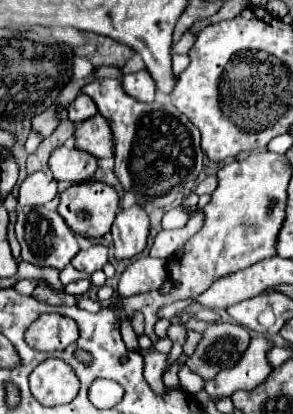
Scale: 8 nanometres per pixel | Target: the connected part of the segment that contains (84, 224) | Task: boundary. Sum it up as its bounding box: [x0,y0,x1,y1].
[57,180,119,238]

